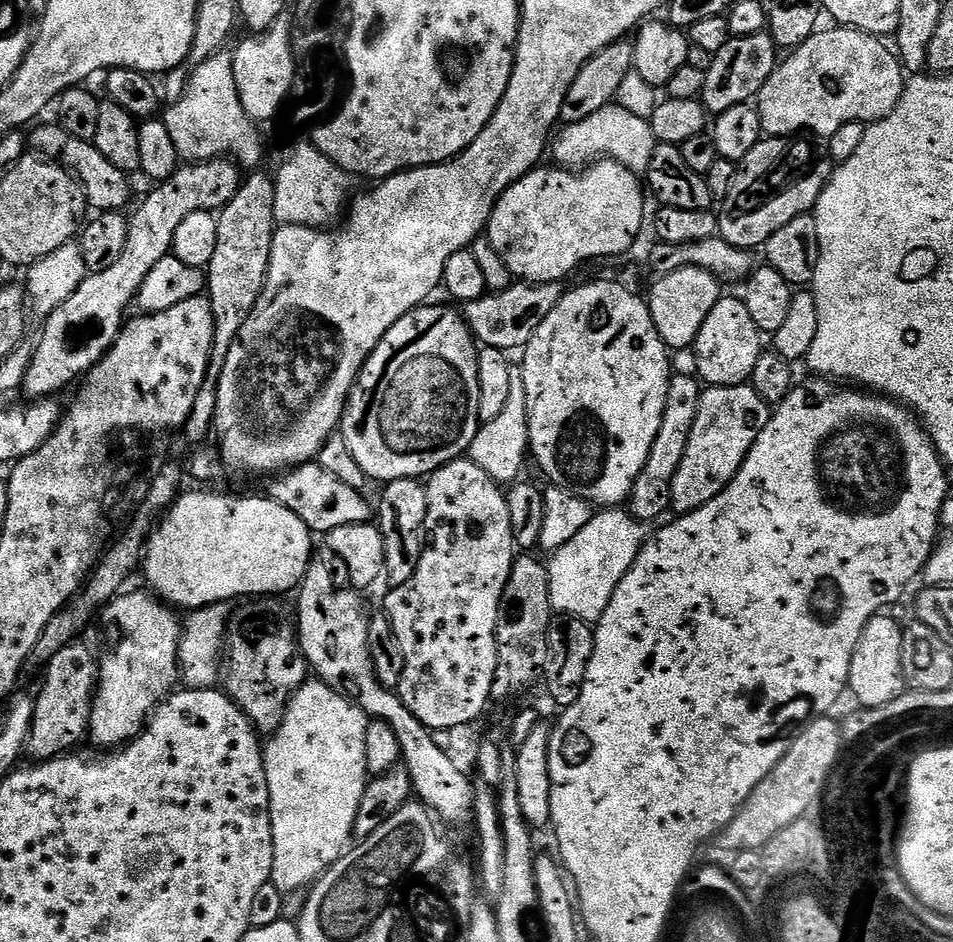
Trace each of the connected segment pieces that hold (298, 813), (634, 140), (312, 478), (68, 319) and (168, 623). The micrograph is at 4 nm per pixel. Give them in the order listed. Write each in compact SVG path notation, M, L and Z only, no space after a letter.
M319 678L309 679L300 685L300 689L292 693L288 707L284 710L284 716L280 719L280 725L276 727L272 740L263 745L264 750L264 769L266 770L266 782L270 790L270 810L272 811L272 833L274 834L274 866L272 867L272 878L270 883L280 889L285 895L283 913L290 918L299 917L304 908L306 899L305 893L296 892L299 888L307 889L316 883L341 856L344 855L349 847L350 841L353 839L352 827L354 826L354 818L358 814L358 802L362 802L362 794L364 787L368 785L370 773L366 766L366 730L370 723L368 715L362 711L353 701L347 700L339 696L334 690L330 690L330 686L326 686Z
M611 102L580 122L564 124L555 133L550 152L551 155L552 152L556 155L555 163L568 170L580 170L597 160L605 159L616 160L631 172L644 174L650 166L650 158L657 143L649 121L638 118L638 114L630 114L630 110Z
M319 462L299 464L273 480L276 481L266 489L267 495L274 502L286 506L286 510L294 510L294 514L298 514L298 518L302 518L302 522L306 522L314 534L327 534L338 530L338 526L366 524L373 519L374 508L364 501L365 493L354 486L346 486L346 482L322 470Z
M228 158L188 162L177 168L170 179L159 181L153 191L139 201L141 204L136 213L128 216L126 246L118 262L114 262L114 266L108 267L107 270L88 275L82 282L82 286L78 286L78 290L74 290L74 294L70 294L70 298L66 298L66 302L62 302L62 306L58 306L58 310L54 310L54 314L50 314L47 320L43 321L41 328L44 329L40 332L40 341L37 342L36 348L31 349L32 361L24 375L22 392L28 395L25 397L55 397L60 394L56 392L62 391L67 384L75 385L77 381L88 375L91 368L109 352L113 342L118 338L121 328L126 323L124 311L127 310L128 304L130 308L135 301L142 282L146 282L146 274L150 274L150 270L154 270L154 266L158 266L162 258L170 255L174 242L174 230L178 230L178 225L190 214L215 213L228 204L241 188L242 172L240 174L239 171L241 172L241 169Z
M125 591L102 612L108 653L101 655L98 660L100 678L96 694L92 697L92 713L88 719L88 736L100 750L119 749L139 736L154 709L177 687L175 684L181 679L181 617L155 595L144 592Z

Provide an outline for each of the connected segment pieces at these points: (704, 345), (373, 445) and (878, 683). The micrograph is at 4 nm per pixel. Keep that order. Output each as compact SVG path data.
M728 294L721 295L714 310L710 310L706 322L702 322L702 330L694 345L697 368L695 371L699 379L708 386L749 383L754 365L758 363L762 351L760 340L762 334L758 326L754 326L754 318L750 318L750 310L746 310L743 299L736 297L735 300Z
M432 303L406 313L386 330L382 342L365 362L344 407L339 435L346 438L354 462L362 466L369 481L427 478L451 460L461 459L480 430L478 341L457 309L455 312L444 304Z
M878 614L862 630L858 646L854 646L854 658L850 658L850 674L847 691L857 700L860 708L877 708L894 702L906 688L902 670L902 634L901 621L896 621L892 614Z

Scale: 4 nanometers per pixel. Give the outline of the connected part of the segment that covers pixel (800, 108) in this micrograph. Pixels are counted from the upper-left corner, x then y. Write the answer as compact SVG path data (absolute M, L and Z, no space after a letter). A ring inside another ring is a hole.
M831 26L818 30L813 36L791 54L777 63L770 74L766 86L762 86L754 101L765 133L772 136L792 136L813 132L816 136L827 138L834 130L842 130L846 122L875 122L889 116L896 108L900 95L904 92L906 72L897 53L887 48L885 41L878 36L859 32L857 28Z

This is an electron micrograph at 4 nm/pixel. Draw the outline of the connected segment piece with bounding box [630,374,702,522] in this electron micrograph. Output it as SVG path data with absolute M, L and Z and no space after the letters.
M673 375L670 390L666 390L666 410L662 410L658 438L654 438L654 446L650 446L650 458L646 466L642 466L642 474L638 474L632 487L630 511L638 520L653 522L659 516L669 515L672 507L672 479L678 466L682 466L682 454L686 454L686 442L690 442L690 430L694 430L694 418L698 418L702 384L695 375L692 376Z

